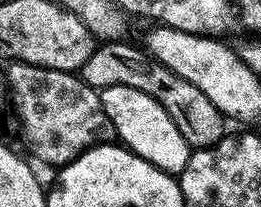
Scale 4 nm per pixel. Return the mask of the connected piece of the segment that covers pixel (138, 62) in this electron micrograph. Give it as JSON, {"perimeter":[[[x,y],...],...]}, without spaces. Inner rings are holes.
{"perimeter":[[[105,41],[98,45],[91,57],[88,57],[85,64],[79,70],[81,79],[87,86],[110,87],[111,85],[127,85],[131,89],[139,89],[139,93],[147,93],[147,97],[155,97],[163,109],[167,109],[167,117],[175,121],[175,129],[183,133],[183,137],[189,142],[190,148],[198,149],[213,147],[227,135],[225,123],[226,116],[222,115],[191,81],[183,81],[171,69],[158,63],[148,51],[140,46],[132,47],[126,41]]]}

